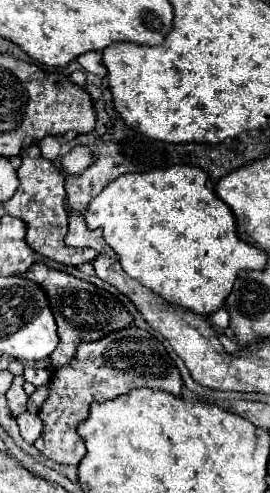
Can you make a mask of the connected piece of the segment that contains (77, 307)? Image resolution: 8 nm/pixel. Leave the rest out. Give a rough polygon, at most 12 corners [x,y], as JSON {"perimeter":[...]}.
{"perimeter":[[42,262],[20,276],[50,302],[54,370],[80,342],[132,324],[110,292]]}

